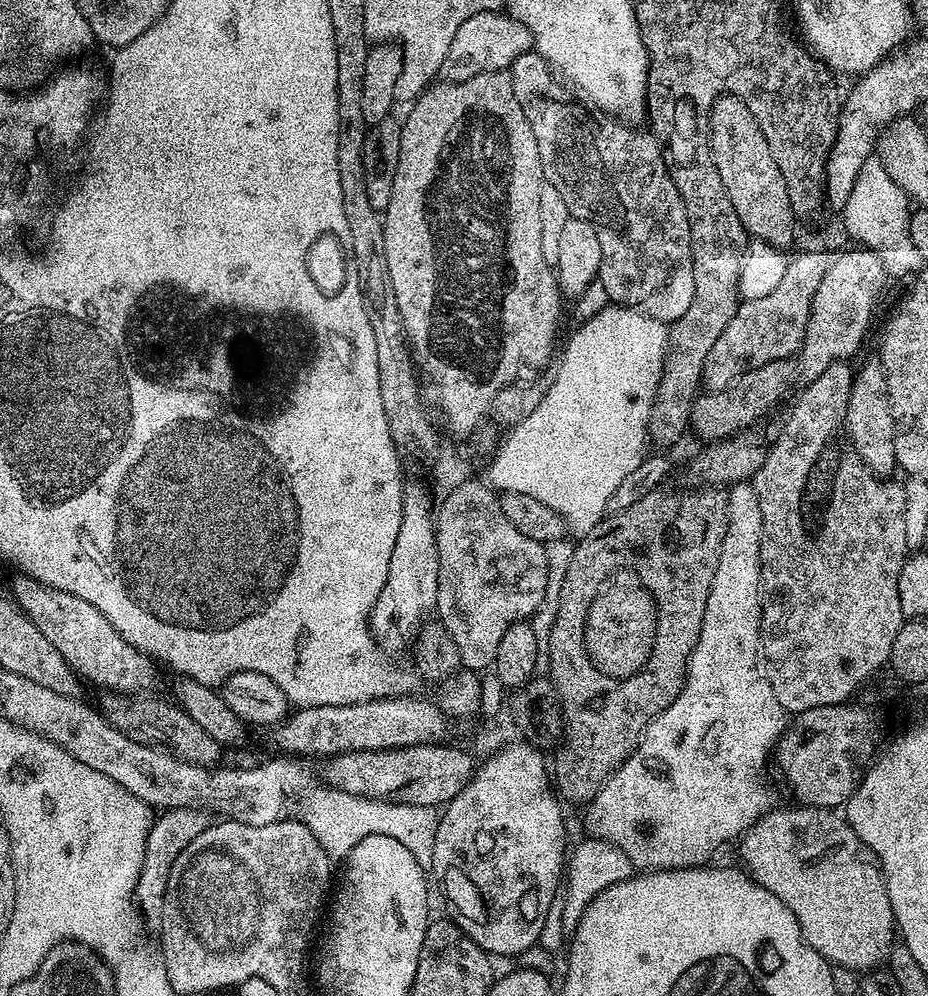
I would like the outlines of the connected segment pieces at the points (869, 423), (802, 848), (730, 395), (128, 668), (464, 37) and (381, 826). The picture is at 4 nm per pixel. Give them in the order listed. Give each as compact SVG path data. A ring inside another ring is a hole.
M872 358L855 369L850 386L850 398L844 415L843 431L848 431L855 455L876 476L888 478L897 471L894 454L894 414L890 410L890 390L886 386L886 370L879 358Z
M811 806L795 807L773 807L761 820L754 822L754 826L750 826L750 830L738 841L739 863L755 883L770 890L774 898L782 898L782 902L790 906L794 918L798 918L804 943L818 950L818 954L822 954L829 965L847 968L849 972L857 974L871 973L887 961L898 936L884 871L880 869L874 853L865 846L862 838L858 838L858 834L854 834L839 811Z
M795 359L775 360L766 362L766 366L750 370L726 390L705 391L697 395L692 404L691 431L696 431L704 442L715 442L726 440L741 430L751 429L755 420L766 415L783 398L796 376L798 378L798 364Z
M16 574L16 577L12 580L12 592L10 591L11 599L14 601L17 608L21 612L27 614L30 618L30 622L34 622L34 626L38 626L38 630L42 630L42 634L50 642L50 646L54 646L54 650L58 650L58 654L62 654L62 658L66 658L66 662L72 667L72 671L76 673L77 677L89 680L92 684L97 684L98 687L104 688L100 690L107 690L112 694L140 694L148 688L156 680L156 668L157 665L154 663L153 657L146 652L139 652L136 645L131 640L122 638L122 634L118 634L118 630L114 630L114 626L106 618L103 608L98 606L90 606L90 602L86 602L86 598L78 598L74 594L66 594L66 590L58 590L57 588L47 588L45 584L39 584L37 580L31 580L28 576L23 574Z
M497 10L474 14L458 26L458 34L454 34L454 42L450 42L446 58L442 58L439 79L453 84L466 82L466 78L478 78L478 74L502 72L511 68L514 58L533 51L533 48L530 30L507 12Z
M327 786L320 788L311 794L304 808L302 820L332 859L343 859L363 838L383 834L401 842L402 846L414 855L420 866L426 870L432 868L434 838L437 837L439 820L435 809L406 803L390 803L387 800L366 799L365 796L346 794L345 791Z

